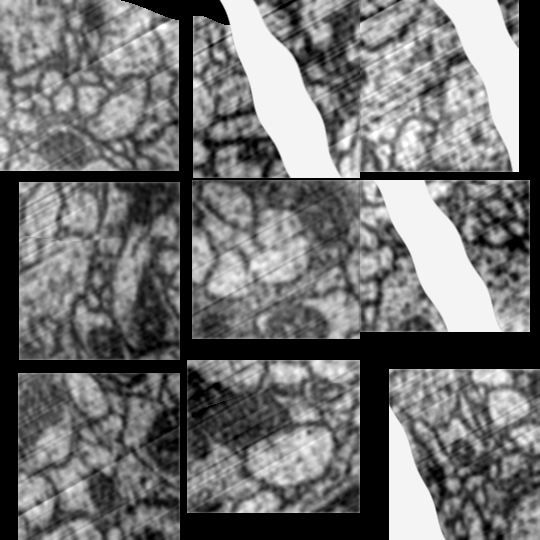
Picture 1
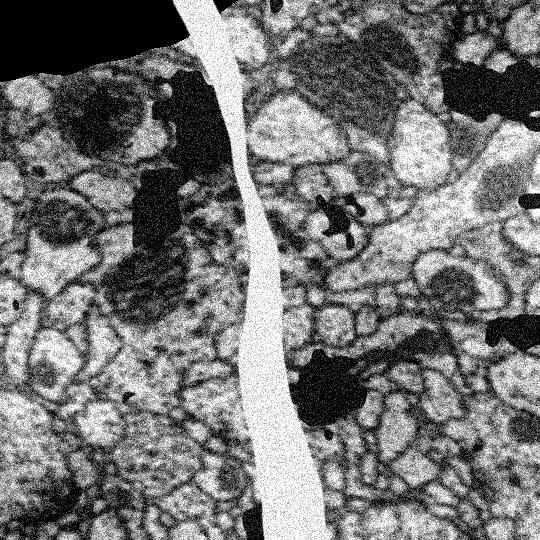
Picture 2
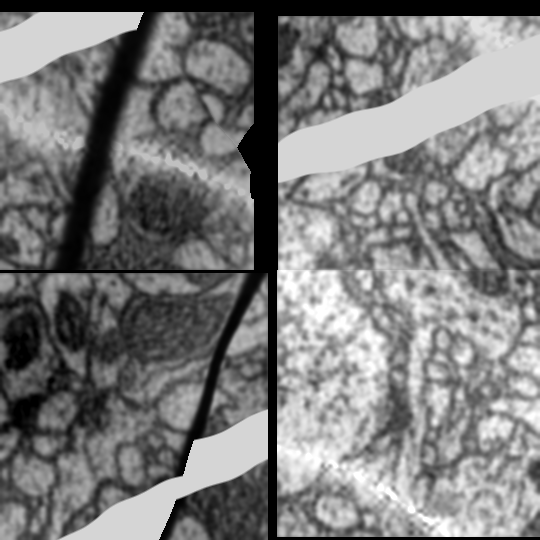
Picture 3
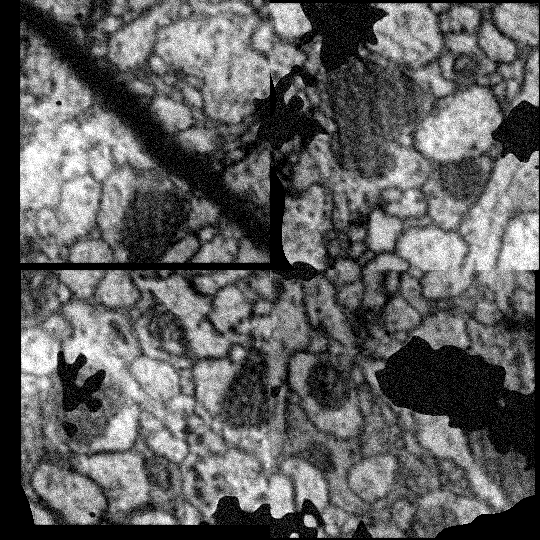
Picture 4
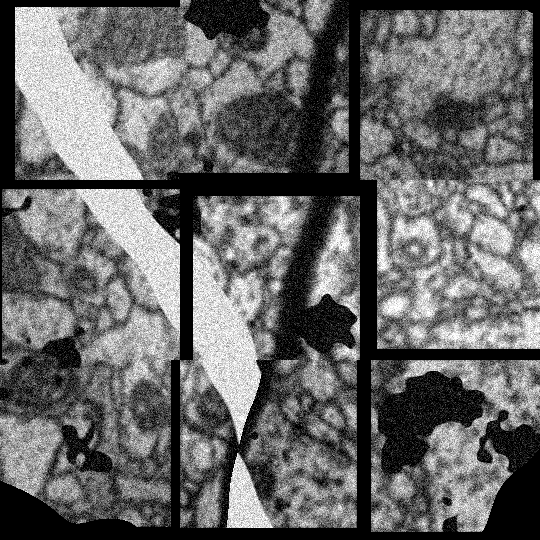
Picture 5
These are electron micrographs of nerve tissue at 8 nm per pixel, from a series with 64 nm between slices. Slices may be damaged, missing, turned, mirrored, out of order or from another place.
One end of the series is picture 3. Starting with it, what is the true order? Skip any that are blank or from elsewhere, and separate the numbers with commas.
3, 1, 5, 2, 4

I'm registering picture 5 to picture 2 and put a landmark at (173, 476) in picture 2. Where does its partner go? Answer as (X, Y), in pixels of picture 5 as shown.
(429, 198)

